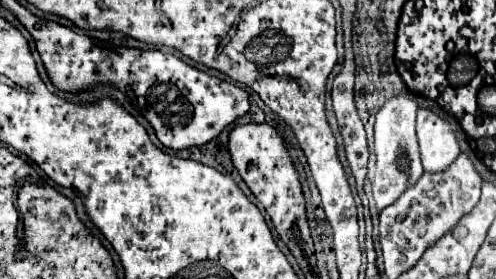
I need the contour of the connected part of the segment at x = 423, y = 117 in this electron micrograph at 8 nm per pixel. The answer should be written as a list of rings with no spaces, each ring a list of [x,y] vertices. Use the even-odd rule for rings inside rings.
[[[426,108],[418,110],[416,134],[424,172],[434,174],[446,170],[460,156],[460,148],[450,124]]]

